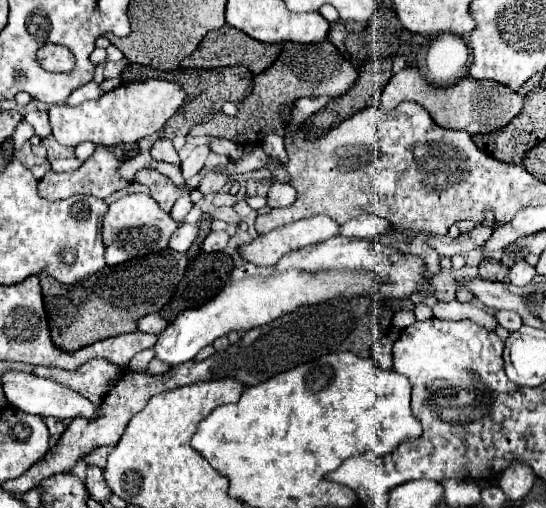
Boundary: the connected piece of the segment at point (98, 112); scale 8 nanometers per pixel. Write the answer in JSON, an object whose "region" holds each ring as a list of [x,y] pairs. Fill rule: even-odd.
{"region":[[[148,78],[144,82],[130,82],[130,84],[120,84],[116,90],[104,92],[96,100],[88,100],[80,106],[52,106],[50,108],[50,122],[52,122],[52,134],[54,138],[64,144],[64,146],[78,146],[80,142],[94,142],[94,144],[118,144],[118,142],[138,142],[154,132],[158,132],[182,106],[186,98],[186,92],[180,84],[168,82],[168,80],[156,80]]]}

